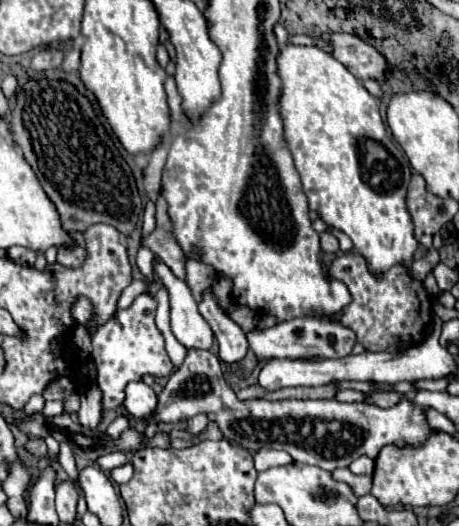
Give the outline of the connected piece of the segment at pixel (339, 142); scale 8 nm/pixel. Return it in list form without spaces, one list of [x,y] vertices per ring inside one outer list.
[[[285,45],[281,47],[279,51],[279,57],[277,57],[277,69],[279,69],[279,77],[281,77],[281,83],[283,83],[283,89],[281,89],[281,95],[279,95],[279,109],[281,109],[281,119],[283,119],[283,129],[285,129],[285,143],[293,155],[293,163],[295,163],[295,169],[301,177],[301,185],[303,185],[303,193],[307,195],[309,199],[309,209],[317,211],[319,217],[331,225],[331,227],[337,227],[339,231],[347,233],[353,241],[353,247],[357,249],[357,253],[361,253],[367,263],[369,263],[369,269],[373,273],[383,273],[387,271],[389,267],[397,265],[397,263],[409,263],[417,251],[417,239],[413,237],[413,223],[411,223],[411,217],[409,217],[409,211],[405,207],[405,193],[407,193],[407,183],[411,179],[411,173],[409,173],[409,161],[405,157],[405,153],[401,153],[399,145],[395,145],[393,137],[389,137],[389,133],[385,131],[385,125],[383,125],[383,119],[381,119],[381,113],[377,111],[377,103],[379,99],[373,97],[357,79],[355,75],[351,75],[347,71],[347,67],[343,63],[339,63],[333,55],[329,55],[327,51],[319,49],[319,47],[303,47],[303,45]]]

